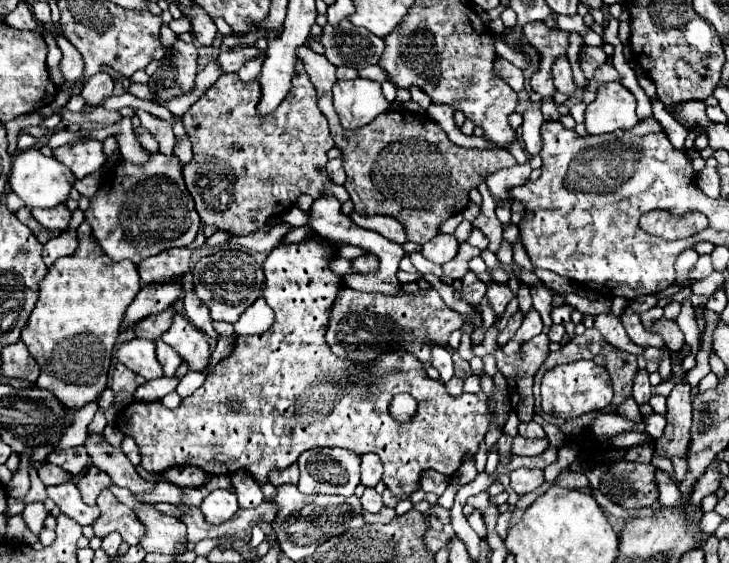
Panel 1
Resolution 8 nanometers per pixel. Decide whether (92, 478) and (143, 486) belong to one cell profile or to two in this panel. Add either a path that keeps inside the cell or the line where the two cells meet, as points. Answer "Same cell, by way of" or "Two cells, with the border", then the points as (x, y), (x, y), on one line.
Two cells, with the border (91, 463), (95, 465), (95, 467), (98, 467), (99, 469), (105, 471), (105, 473), (108, 473), (111, 476), (112, 483)

